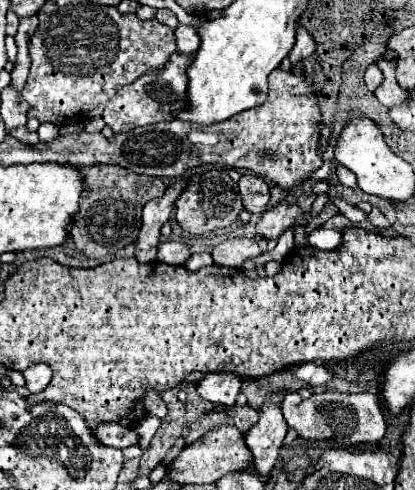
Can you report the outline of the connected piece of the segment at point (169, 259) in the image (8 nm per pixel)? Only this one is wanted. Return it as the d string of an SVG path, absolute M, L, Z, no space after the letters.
M175 241L159 243L159 249L157 249L157 261L167 265L183 265L189 255L191 255L189 247L185 243L175 243Z

